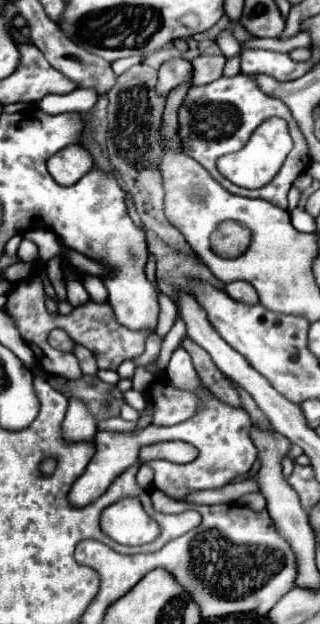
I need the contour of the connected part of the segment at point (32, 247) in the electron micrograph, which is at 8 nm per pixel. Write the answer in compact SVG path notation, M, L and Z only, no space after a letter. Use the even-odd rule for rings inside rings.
M21 243L17 255L19 255L19 259L25 261L25 263L35 263L35 261L39 259L37 245L35 245L35 243Z

